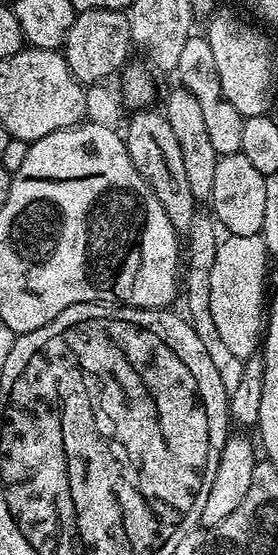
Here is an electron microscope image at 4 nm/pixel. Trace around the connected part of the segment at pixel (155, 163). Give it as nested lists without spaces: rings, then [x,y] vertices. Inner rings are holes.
[[[136,110],[131,113],[128,132],[123,133],[124,145],[130,154],[130,162],[142,174],[142,178],[150,186],[154,198],[162,202],[162,210],[166,210],[166,218],[176,228],[177,233],[187,233],[198,211],[198,201],[194,198],[194,190],[190,190],[190,182],[186,179],[186,165],[182,162],[182,150],[178,146],[178,138],[174,138],[174,130],[170,130],[170,122],[163,111]]]

